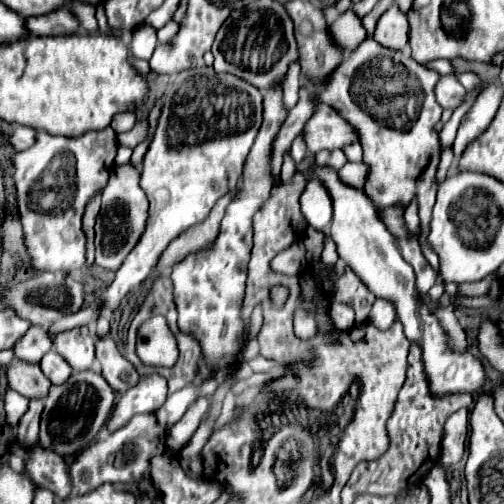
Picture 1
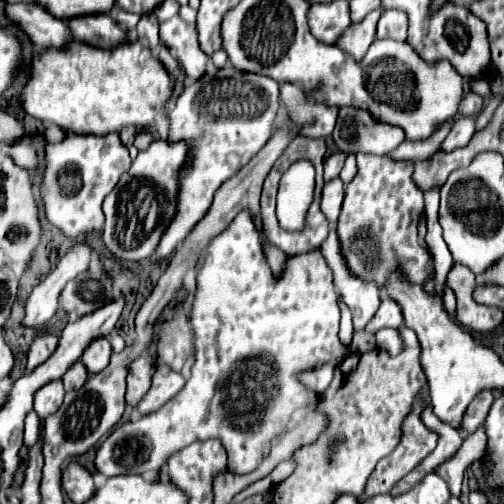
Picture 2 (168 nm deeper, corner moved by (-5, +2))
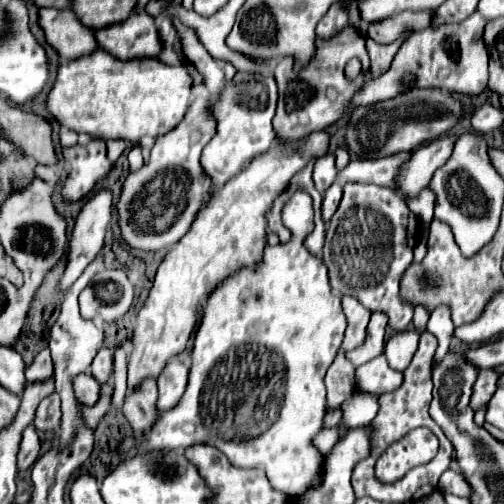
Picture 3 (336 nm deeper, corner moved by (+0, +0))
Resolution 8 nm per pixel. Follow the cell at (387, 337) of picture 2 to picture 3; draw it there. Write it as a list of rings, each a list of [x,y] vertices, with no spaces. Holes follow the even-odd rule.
[[[412,329],[410,333],[390,335],[386,341],[386,347],[384,347],[388,365],[396,371],[404,371],[416,353],[418,339],[420,339],[420,331],[416,331],[416,329]]]

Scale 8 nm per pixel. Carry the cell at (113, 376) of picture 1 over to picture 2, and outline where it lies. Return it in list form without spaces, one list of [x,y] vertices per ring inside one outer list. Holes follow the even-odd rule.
[[[147,353],[137,357],[129,367],[127,377],[127,403],[131,407],[137,407],[139,401],[145,397],[145,393],[151,387],[151,377],[155,373],[155,359]]]

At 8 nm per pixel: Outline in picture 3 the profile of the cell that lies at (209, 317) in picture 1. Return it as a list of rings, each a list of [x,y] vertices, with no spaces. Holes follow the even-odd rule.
[[[298,187],[288,203],[284,203],[282,223],[292,233],[292,241],[286,243],[288,247],[266,245],[260,259],[260,271],[240,271],[240,275],[224,279],[224,283],[212,291],[196,329],[188,387],[180,403],[170,411],[160,413],[156,427],[148,431],[148,439],[144,439],[144,435],[124,437],[116,445],[116,453],[122,459],[126,459],[132,451],[172,451],[186,449],[196,443],[212,443],[230,459],[234,467],[264,469],[270,483],[276,487],[286,475],[286,495],[292,499],[296,499],[300,495],[300,487],[306,489],[310,479],[316,475],[322,457],[320,451],[310,445],[310,439],[322,427],[322,417],[326,413],[324,375],[340,349],[346,317],[342,313],[340,299],[330,289],[328,269],[320,257],[310,255],[303,245],[304,237],[314,228],[314,210],[312,197],[302,187]],[[224,383],[228,383],[230,395],[220,397]]]

